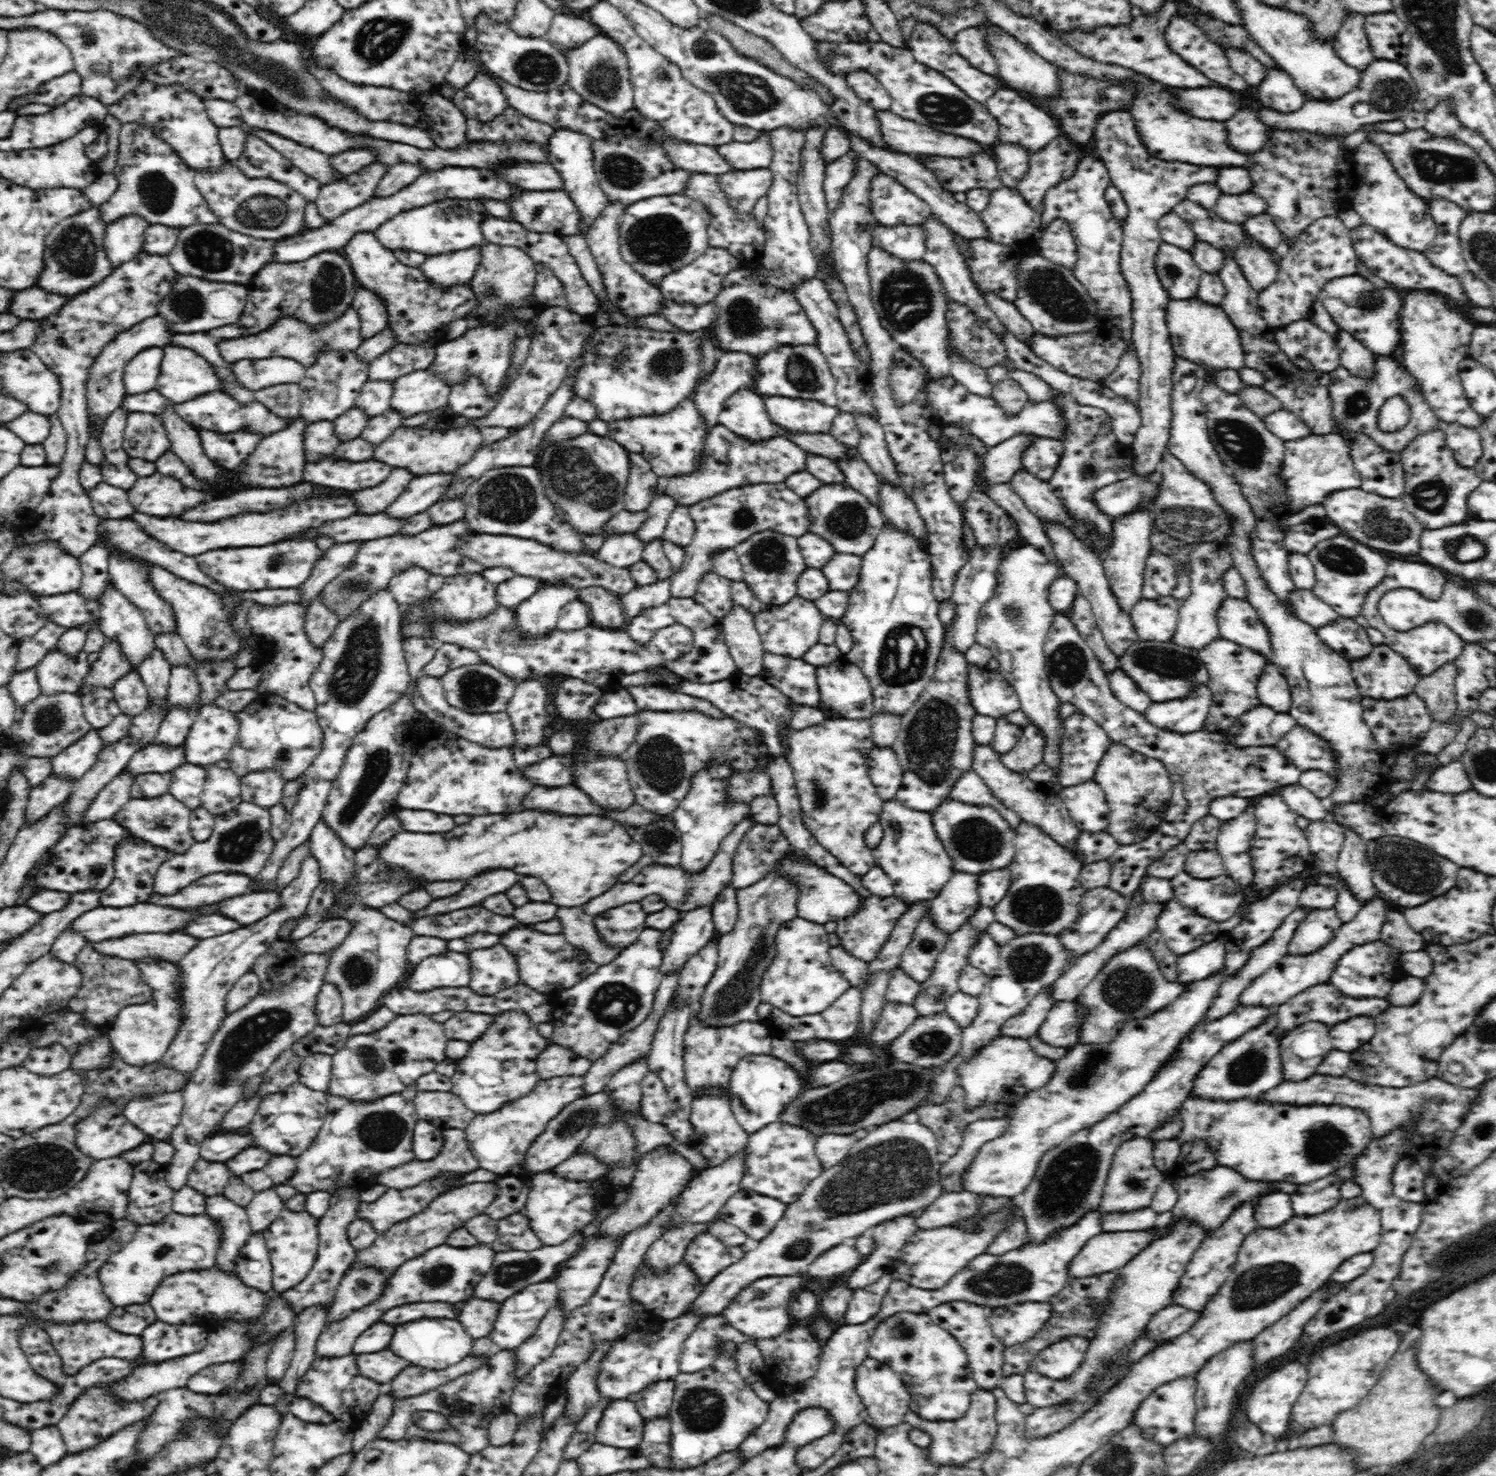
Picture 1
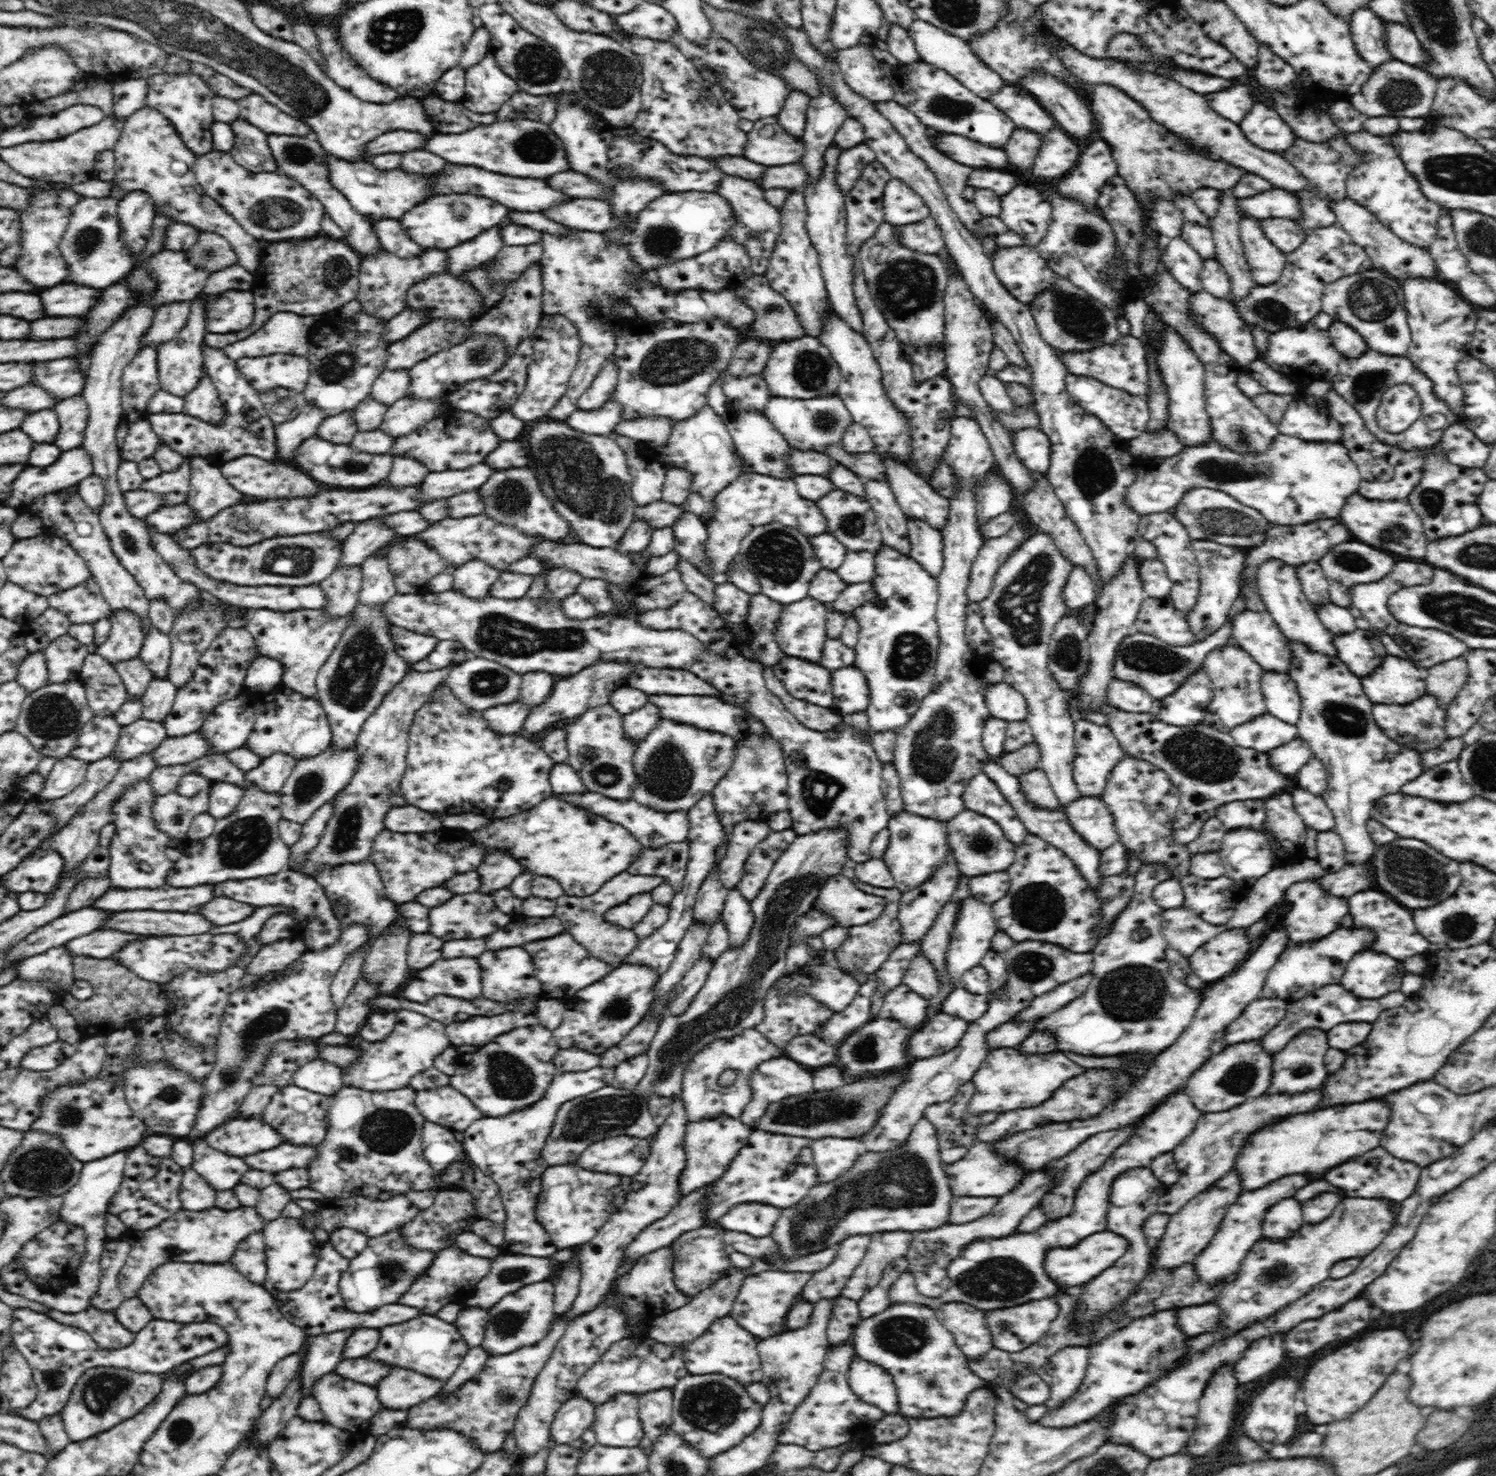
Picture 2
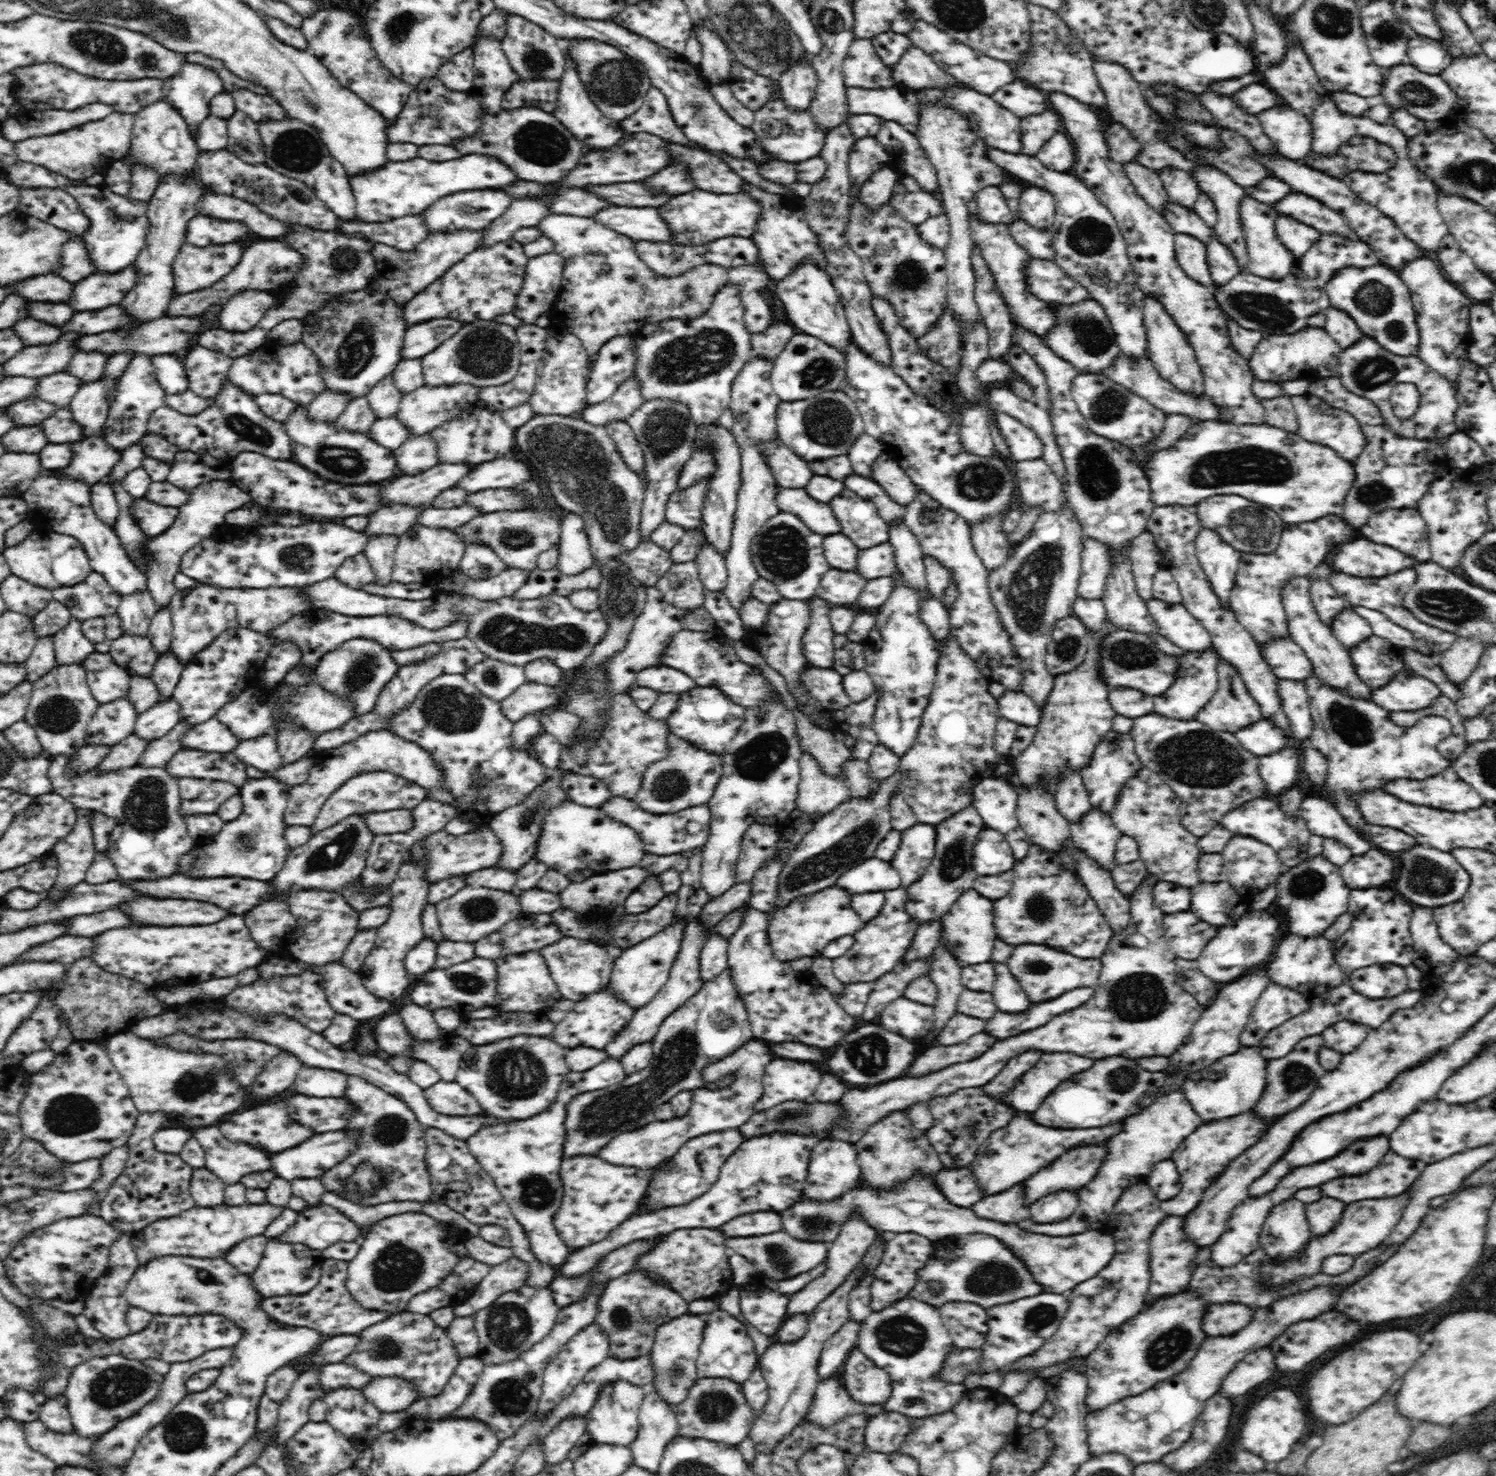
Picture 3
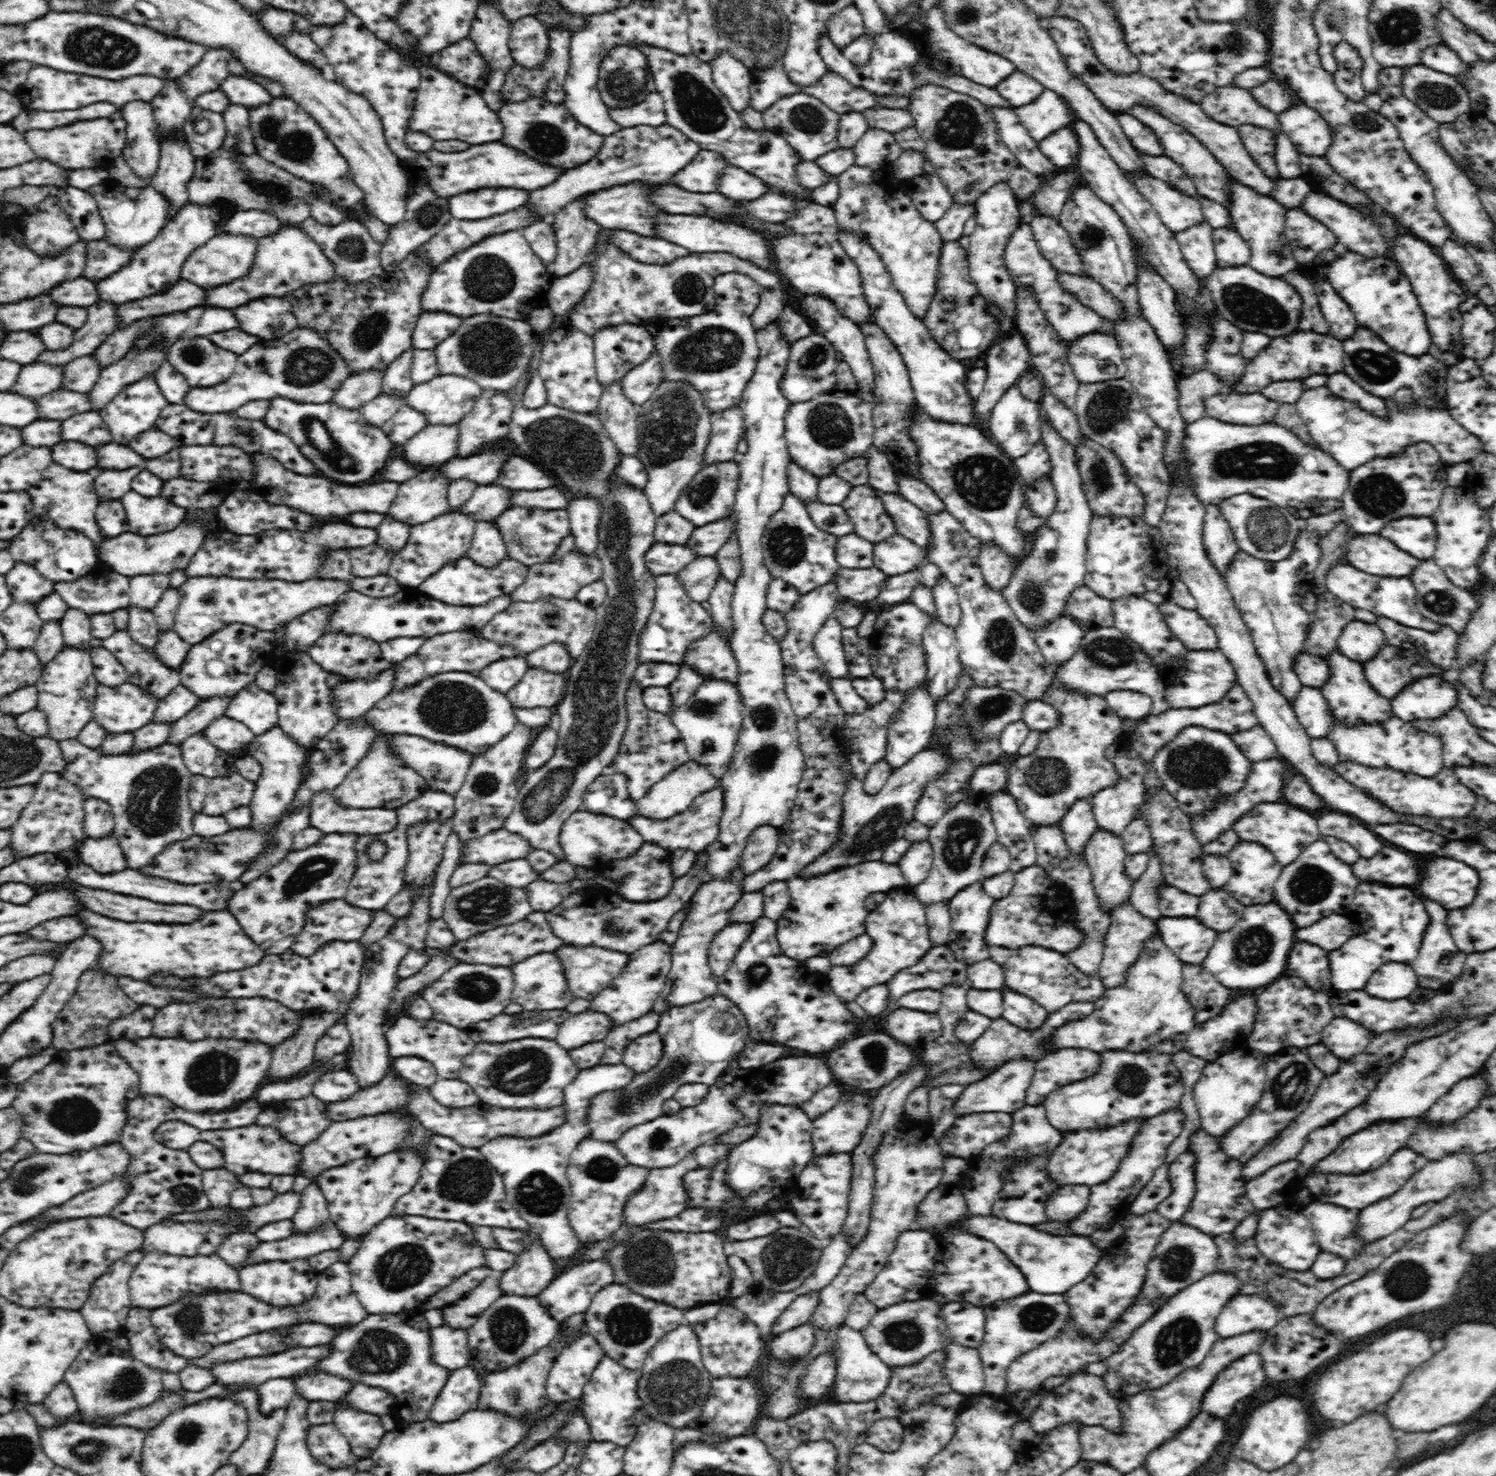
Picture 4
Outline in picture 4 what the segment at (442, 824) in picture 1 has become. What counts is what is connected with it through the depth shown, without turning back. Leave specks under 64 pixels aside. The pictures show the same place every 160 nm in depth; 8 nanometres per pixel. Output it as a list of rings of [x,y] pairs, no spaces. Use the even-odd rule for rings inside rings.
[[[329,791],[314,794],[309,814],[310,826],[324,834],[352,832],[379,835],[393,831],[398,824],[396,809],[340,807]]]

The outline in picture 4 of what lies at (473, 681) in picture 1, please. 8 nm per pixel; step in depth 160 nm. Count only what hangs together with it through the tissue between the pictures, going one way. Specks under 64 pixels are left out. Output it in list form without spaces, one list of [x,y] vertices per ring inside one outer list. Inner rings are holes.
[[[514,655],[495,660],[492,664],[480,669],[477,674],[487,682],[488,686],[505,694],[522,680],[522,676],[528,672],[528,669],[525,657]]]

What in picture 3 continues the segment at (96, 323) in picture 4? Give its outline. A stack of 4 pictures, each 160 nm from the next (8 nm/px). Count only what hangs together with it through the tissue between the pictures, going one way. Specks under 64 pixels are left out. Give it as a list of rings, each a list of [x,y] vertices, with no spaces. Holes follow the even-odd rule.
[[[67,333],[61,335],[56,343],[24,347],[18,354],[1,364],[5,376],[42,378],[62,371],[79,352],[77,342],[80,342],[82,336],[88,335]]]

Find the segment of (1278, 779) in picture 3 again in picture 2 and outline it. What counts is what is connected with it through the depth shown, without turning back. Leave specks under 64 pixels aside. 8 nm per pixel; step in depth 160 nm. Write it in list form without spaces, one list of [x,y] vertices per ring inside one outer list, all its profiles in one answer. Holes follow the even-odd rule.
[[[1299,737],[1269,752],[1269,761],[1273,768],[1292,781],[1295,774],[1313,757],[1315,754],[1310,746]]]

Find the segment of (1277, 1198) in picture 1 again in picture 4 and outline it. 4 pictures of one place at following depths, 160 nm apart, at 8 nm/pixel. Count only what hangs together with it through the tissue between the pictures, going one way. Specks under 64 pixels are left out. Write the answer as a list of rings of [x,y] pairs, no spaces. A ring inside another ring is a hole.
[[[1298,1204],[1290,1206],[1276,1206],[1270,1210],[1264,1210],[1258,1220],[1258,1232],[1256,1232],[1256,1245],[1260,1252],[1270,1261],[1288,1268],[1288,1270],[1300,1271],[1310,1270],[1316,1256],[1320,1254],[1318,1242],[1312,1240],[1314,1232],[1310,1228],[1308,1218],[1302,1214]]]

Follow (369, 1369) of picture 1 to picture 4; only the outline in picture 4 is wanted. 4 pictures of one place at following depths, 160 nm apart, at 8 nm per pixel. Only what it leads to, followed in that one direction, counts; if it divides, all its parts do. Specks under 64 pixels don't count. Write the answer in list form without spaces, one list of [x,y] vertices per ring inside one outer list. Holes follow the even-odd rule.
[[[324,1371],[298,1377],[295,1383],[295,1394],[296,1392],[302,1394],[300,1397],[304,1397],[308,1402],[310,1400],[328,1400],[328,1402],[340,1400],[344,1398],[344,1394],[348,1394],[348,1390],[353,1385],[342,1377],[324,1373]]]

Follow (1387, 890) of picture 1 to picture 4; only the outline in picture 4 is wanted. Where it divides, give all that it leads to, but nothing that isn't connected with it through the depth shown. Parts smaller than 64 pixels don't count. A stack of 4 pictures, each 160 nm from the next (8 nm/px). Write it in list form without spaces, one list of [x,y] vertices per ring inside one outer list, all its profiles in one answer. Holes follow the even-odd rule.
[[[1434,858],[1424,864],[1419,880],[1412,886],[1416,894],[1452,910],[1464,908],[1474,900],[1479,876],[1474,868],[1459,860]]]

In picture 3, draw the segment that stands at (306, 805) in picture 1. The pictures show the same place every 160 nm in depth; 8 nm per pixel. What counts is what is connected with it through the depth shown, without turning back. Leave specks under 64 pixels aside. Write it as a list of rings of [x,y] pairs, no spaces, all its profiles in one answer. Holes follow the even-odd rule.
[[[375,535],[370,537],[368,544],[363,548],[364,556],[370,563],[374,573],[375,584],[388,584],[394,564],[396,545],[400,538],[391,535]],[[356,637],[347,640],[330,650],[318,660],[315,667],[316,684],[323,686],[328,692],[345,698],[353,704],[357,716],[373,710],[380,692],[390,682],[400,665],[392,659],[390,650],[374,639]]]

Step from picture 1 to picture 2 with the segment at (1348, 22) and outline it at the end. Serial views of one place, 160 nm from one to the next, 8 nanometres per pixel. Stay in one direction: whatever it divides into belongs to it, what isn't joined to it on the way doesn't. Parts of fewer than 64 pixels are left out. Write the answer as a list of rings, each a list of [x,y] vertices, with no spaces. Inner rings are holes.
[[[1366,6],[1359,8],[1348,21],[1356,53],[1368,65],[1375,68],[1393,60],[1385,43],[1385,21],[1373,10]]]

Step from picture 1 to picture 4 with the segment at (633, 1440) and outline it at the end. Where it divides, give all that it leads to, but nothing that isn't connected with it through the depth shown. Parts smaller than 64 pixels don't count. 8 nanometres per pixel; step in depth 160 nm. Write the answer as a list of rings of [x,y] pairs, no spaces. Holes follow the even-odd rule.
[[[604,1357],[592,1372],[590,1380],[584,1386],[581,1396],[583,1402],[583,1415],[587,1418],[588,1426],[594,1441],[610,1441],[618,1446],[628,1446],[637,1433],[640,1419],[642,1401],[638,1396],[638,1382],[641,1369],[630,1370],[624,1368],[620,1361]]]

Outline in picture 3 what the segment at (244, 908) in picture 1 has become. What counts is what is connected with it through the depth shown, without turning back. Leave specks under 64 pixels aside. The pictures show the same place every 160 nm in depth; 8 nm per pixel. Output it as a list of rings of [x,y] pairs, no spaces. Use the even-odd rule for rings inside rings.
[[[138,898],[120,906],[118,910],[130,914],[140,924],[152,926],[204,926],[208,922],[220,922],[230,912],[208,902],[194,900],[152,900]]]

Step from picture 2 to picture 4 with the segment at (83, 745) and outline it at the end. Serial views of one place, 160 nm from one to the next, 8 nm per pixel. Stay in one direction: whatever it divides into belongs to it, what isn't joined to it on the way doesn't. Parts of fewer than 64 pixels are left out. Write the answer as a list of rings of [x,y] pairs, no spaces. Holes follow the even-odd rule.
[[[128,681],[114,687],[97,684],[93,718],[108,735],[132,733],[151,722],[159,702]]]

